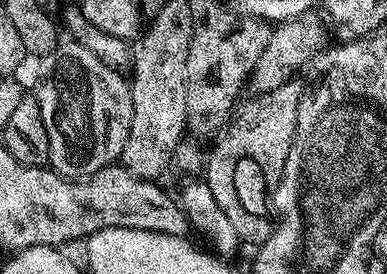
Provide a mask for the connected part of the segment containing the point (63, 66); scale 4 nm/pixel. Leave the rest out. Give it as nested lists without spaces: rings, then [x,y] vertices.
[[[73,40],[70,43],[70,46],[58,45],[57,50],[40,59],[41,75],[37,78],[35,97],[49,137],[48,165],[65,178],[80,180],[99,172],[99,168],[114,165],[120,159],[131,128],[133,92],[120,69],[99,60],[95,52],[80,42]]]

